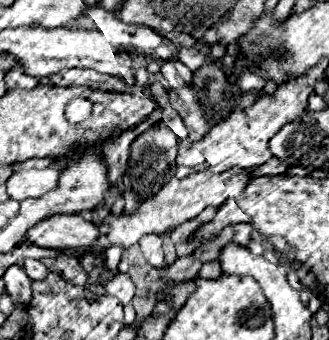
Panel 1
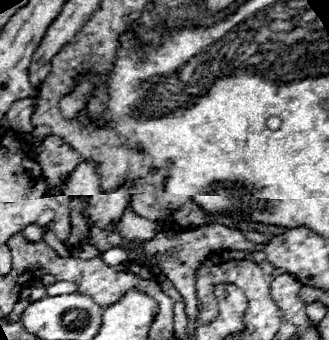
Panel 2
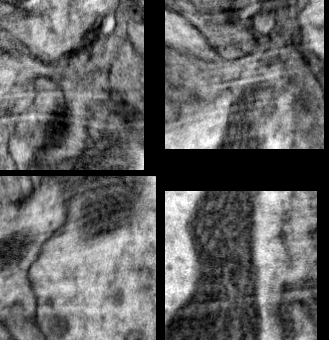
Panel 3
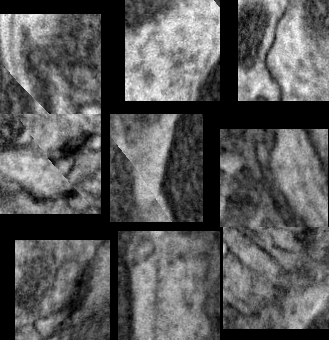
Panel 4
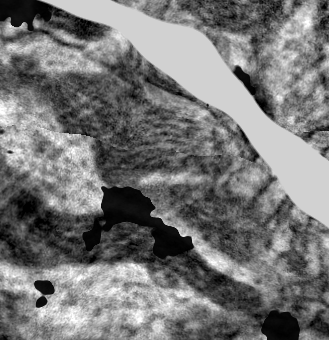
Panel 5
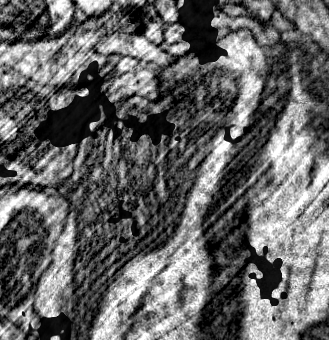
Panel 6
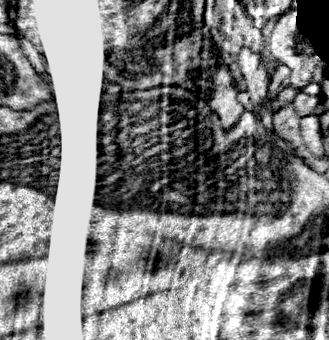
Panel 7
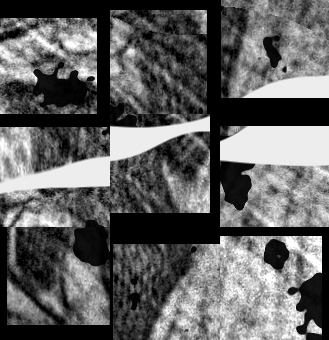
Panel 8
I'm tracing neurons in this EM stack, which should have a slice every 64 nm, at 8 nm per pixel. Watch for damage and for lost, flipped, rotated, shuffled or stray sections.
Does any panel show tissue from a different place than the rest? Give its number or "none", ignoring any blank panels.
1

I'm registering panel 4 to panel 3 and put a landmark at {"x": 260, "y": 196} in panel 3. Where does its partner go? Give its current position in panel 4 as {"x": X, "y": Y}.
{"x": 136, "y": 267}

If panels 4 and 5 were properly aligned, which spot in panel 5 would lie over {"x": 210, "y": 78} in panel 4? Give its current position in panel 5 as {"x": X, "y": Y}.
{"x": 30, "y": 189}

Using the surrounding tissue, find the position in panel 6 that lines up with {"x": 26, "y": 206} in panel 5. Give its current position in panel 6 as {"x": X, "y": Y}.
{"x": 200, "y": 322}

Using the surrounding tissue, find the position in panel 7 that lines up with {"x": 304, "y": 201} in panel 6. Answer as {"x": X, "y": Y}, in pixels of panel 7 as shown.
{"x": 185, "y": 321}

